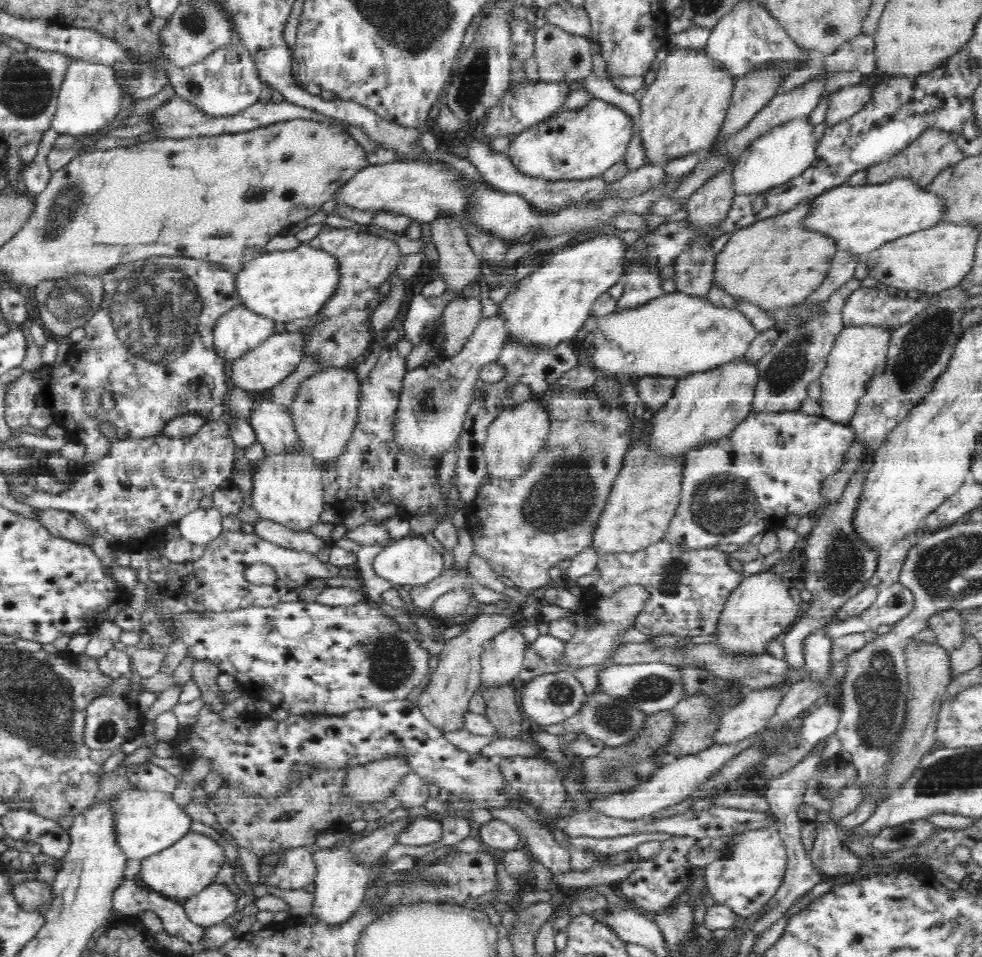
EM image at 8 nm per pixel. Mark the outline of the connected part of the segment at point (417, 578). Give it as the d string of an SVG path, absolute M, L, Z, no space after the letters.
M411 535L384 547L372 568L379 577L396 586L416 587L442 576L443 558L424 539Z

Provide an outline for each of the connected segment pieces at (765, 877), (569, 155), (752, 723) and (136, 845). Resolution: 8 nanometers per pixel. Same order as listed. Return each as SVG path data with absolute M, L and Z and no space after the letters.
M762 828L734 835L733 840L729 842L729 847L732 850L730 856L720 858L706 866L704 870L706 886L717 903L730 906L736 914L741 916L742 921L760 916L776 891L782 886L788 870L788 855L784 841L776 829Z
M592 99L583 108L558 111L550 119L520 131L504 154L516 172L534 181L590 181L622 162L636 132L635 118L628 111L612 103Z
M782 687L748 691L738 708L724 714L720 732L716 736L718 744L736 742L766 729L786 694Z
M136 789L118 791L112 796L112 817L115 843L128 860L142 860L170 848L190 832L192 819L178 806L171 795L160 791Z

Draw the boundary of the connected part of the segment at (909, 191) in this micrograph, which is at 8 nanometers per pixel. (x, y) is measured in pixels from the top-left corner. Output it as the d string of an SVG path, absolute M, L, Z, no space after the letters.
M910 181L856 187L847 184L811 200L808 212L801 220L801 230L827 238L837 252L861 260L898 238L934 226L942 211L940 199L932 197L926 190L916 189Z

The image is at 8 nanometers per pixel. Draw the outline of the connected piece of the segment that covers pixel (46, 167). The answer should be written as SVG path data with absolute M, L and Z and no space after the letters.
M52 130L44 134L44 140L38 145L38 150L32 161L20 170L22 182L26 185L27 193L39 196L50 183L53 172L50 167L50 152L56 144L58 134Z

